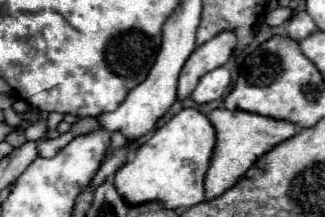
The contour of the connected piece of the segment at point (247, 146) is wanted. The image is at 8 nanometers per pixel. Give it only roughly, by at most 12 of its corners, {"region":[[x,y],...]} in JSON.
{"region":[[244,110],[208,118],[216,148],[206,200],[232,188],[298,126]]}

